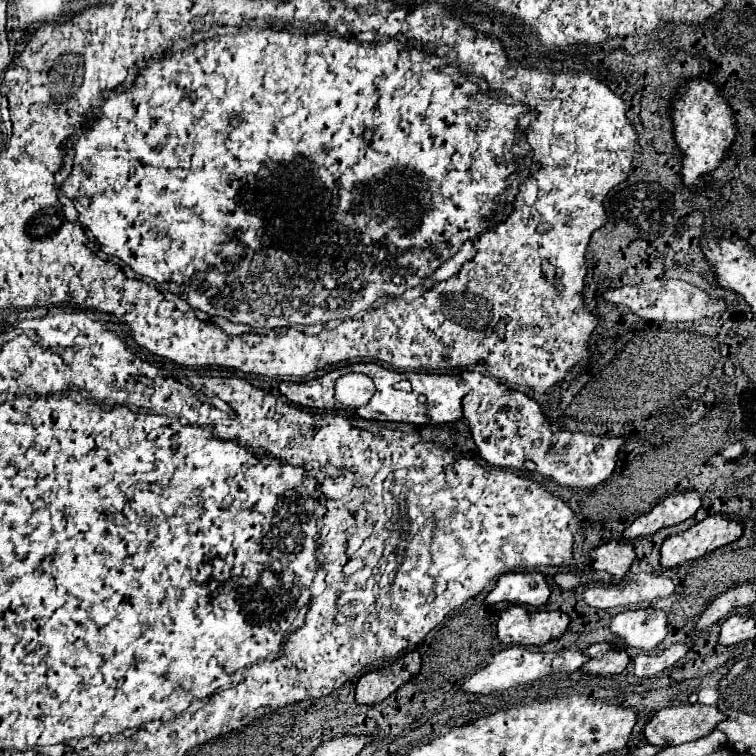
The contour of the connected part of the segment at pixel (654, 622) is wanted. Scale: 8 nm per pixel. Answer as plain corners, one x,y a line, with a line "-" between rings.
626,610
612,618
610,632
618,636
626,648
654,652
666,638
666,614
662,610

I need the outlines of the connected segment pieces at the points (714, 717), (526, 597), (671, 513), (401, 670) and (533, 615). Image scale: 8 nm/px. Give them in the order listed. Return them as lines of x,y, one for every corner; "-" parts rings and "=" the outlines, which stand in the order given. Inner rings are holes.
688,704
688,706
672,706
660,710
652,722
646,724
644,736
646,742
654,746
678,746
684,742
698,740
716,730
716,726
724,720
724,714
716,706
=
512,572
504,574
494,590
486,596
484,604
494,606
498,602
514,602
514,604
526,604
526,606
542,606
546,604
550,596
550,588
546,586
542,574
538,572
=
688,492
688,494
672,494
666,500
662,500
648,514
636,518
624,530
624,538
626,540
648,538
648,536
656,534
662,528
676,526
676,524
684,522
686,518
692,518
696,514
696,510
700,508
700,504
702,504
700,502
700,496
694,494
694,492
=
410,652
392,666
386,666
382,670
374,670
364,674
356,684
356,702
358,704
378,704
390,698
398,688
408,684
414,676
418,676
422,666
420,654
=
510,606
498,620
498,638
508,646
544,646
560,638
570,626
564,612
528,612
522,606

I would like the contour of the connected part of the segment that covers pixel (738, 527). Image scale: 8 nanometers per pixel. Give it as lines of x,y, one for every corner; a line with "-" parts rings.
708,516
690,530
664,540
660,550
662,568
682,566
690,560
706,556
742,536
742,524
730,516

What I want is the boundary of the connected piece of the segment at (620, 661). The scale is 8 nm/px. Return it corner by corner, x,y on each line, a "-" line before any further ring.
594,644
584,650
584,656
588,656
588,662
582,666
584,672
588,674
598,674
598,676
608,676
608,674
620,674
630,658
622,648
614,648
612,644

